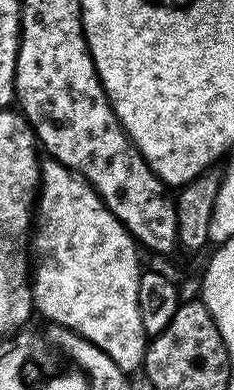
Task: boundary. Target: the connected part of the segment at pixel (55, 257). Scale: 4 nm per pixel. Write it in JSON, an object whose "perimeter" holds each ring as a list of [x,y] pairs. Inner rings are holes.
{"perimeter":[[[47,158],[41,164],[41,169],[42,182],[38,188],[36,214],[32,224],[32,294],[36,300],[37,314],[39,311],[44,318],[50,319],[46,321],[49,321],[51,324],[67,327],[80,337],[92,341],[92,345],[96,345],[96,349],[108,353],[108,357],[112,357],[112,361],[116,361],[118,368],[124,372],[133,373],[137,367],[139,370],[145,364],[148,346],[148,336],[144,329],[144,321],[140,321],[140,297],[138,294],[140,293],[140,277],[142,276],[143,268],[141,266],[138,267],[139,244],[135,243],[123,223],[106,208],[102,198],[96,194],[92,189],[92,185],[84,176],[77,175],[72,169],[60,165],[52,158]]]}

